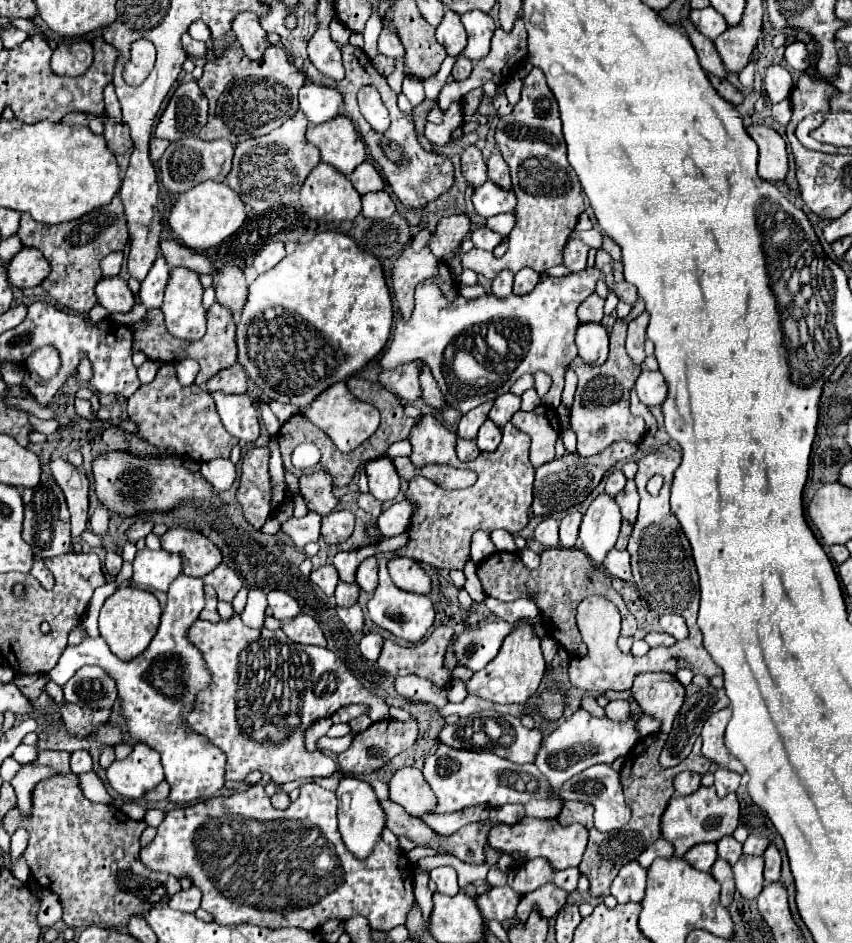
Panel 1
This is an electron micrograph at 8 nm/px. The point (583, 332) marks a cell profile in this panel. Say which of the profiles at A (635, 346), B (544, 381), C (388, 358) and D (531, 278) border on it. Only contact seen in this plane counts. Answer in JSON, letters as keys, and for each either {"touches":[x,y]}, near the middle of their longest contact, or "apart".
{"A":"apart","B":"apart","C":{"touches":[574,340]},"D":"apart"}

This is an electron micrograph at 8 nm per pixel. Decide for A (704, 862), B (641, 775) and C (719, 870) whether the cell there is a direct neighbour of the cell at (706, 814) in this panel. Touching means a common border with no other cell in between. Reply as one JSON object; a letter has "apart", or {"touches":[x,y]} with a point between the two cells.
{"A":{"touches":[697,844]},"B":{"touches":[662,813]},"C":"apart"}

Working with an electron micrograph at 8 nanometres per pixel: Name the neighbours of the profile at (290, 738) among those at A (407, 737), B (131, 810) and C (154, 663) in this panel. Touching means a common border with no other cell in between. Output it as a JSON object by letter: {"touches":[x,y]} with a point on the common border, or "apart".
{"A":{"touches":[330,775]},"B":"apart","C":{"touches":[196,698]}}

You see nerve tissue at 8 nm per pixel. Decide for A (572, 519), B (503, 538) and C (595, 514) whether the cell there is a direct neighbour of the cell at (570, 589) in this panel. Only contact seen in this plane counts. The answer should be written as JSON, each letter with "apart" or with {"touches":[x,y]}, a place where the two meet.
{"A":{"touches":[568,548]},"B":{"touches":[507,550]},"C":{"touches":[588,556]}}

